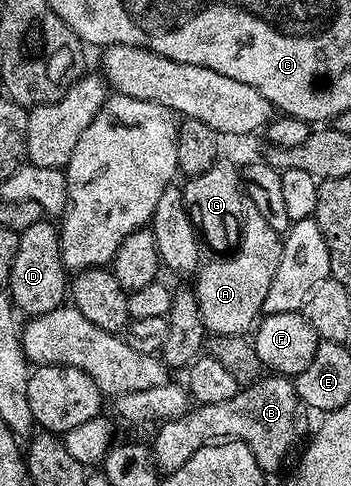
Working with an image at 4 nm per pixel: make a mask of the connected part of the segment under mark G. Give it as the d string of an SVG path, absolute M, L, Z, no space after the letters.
M225 156L218 157L207 172L189 178L184 183L185 207L197 227L204 245L213 252L232 252L241 244L241 219L245 216L247 199L243 193L238 163L228 162Z

